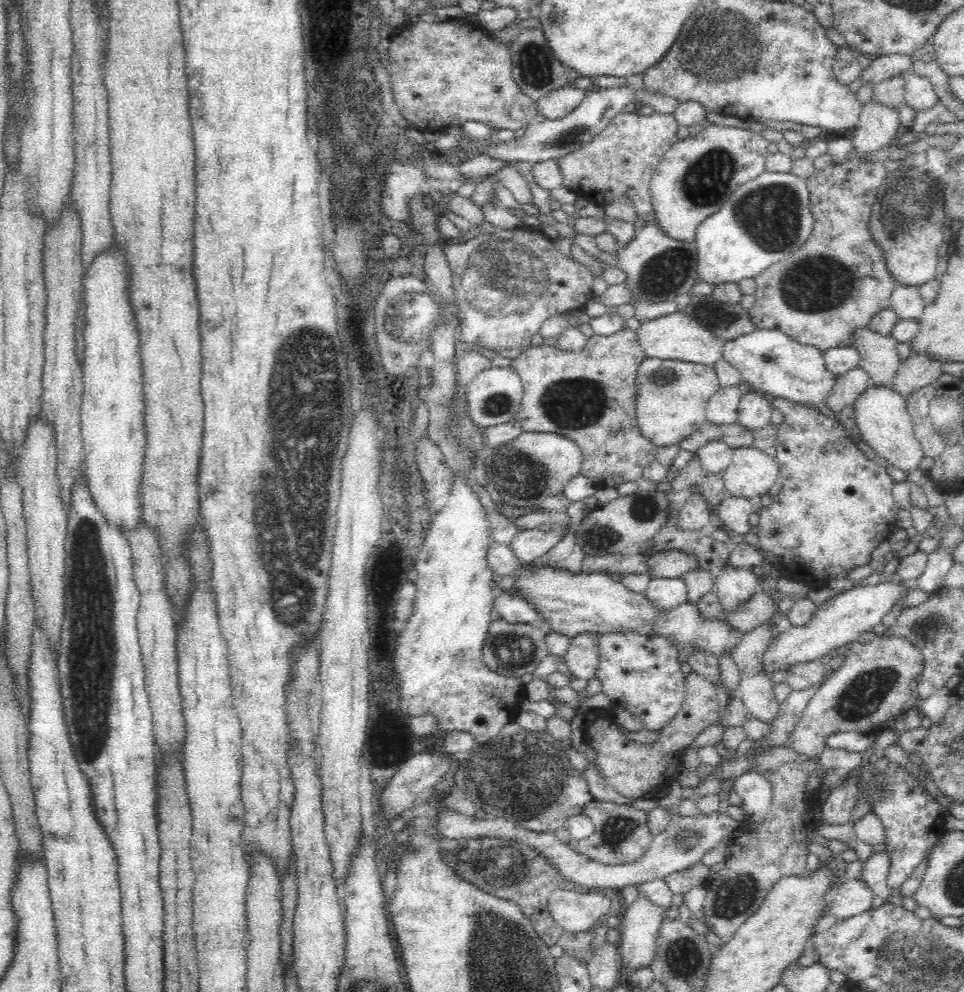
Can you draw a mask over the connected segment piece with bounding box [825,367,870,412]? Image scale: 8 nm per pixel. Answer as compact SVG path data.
M854 367L839 375L825 405L834 412L854 404L854 401L870 386L869 374L860 367Z

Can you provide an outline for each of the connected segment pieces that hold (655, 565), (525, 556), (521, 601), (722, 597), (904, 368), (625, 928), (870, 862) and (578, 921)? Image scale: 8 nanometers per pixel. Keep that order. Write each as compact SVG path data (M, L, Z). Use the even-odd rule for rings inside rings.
M682 550L651 551L648 557L650 578L678 578L698 570L698 559Z
M562 526L560 530L551 529L547 532L540 528L524 529L514 537L510 548L520 560L522 566L536 564L539 558L548 554L550 549L554 548L568 532L568 526Z
M500 589L494 592L493 612L498 612L498 617L510 624L534 624L542 620L540 612L529 600L512 591L502 592Z
M721 568L714 573L714 593L726 613L736 612L758 590L760 577L752 569Z
M913 353L903 360L894 377L892 388L908 397L914 390L934 382L942 372L942 361L928 357L927 353Z
M640 893L630 907L620 913L621 940L618 942L622 973L631 972L642 966L650 966L657 947L658 930L661 922L671 916L669 908L656 906Z
M872 853L872 856L866 859L860 875L860 879L874 891L875 896L880 896L886 903L890 902L888 898L891 896L890 889L886 886L890 865L891 858L888 853Z
M556 889L550 893L549 909L556 924L571 934L594 929L600 923L600 919L612 913L611 902L605 894L598 893L596 890L570 890Z

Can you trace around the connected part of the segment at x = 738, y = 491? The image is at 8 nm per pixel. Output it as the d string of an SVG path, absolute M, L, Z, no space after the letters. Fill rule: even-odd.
M752 447L733 448L730 464L722 475L732 496L761 497L779 478L779 466L772 454Z

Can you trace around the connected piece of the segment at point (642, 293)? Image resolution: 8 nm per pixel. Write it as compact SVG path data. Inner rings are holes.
M637 220L633 225L634 238L625 247L614 252L619 268L627 274L625 285L633 298L660 302L660 300L674 300L679 294L690 291L699 278L695 241L674 240L666 236L654 221Z

